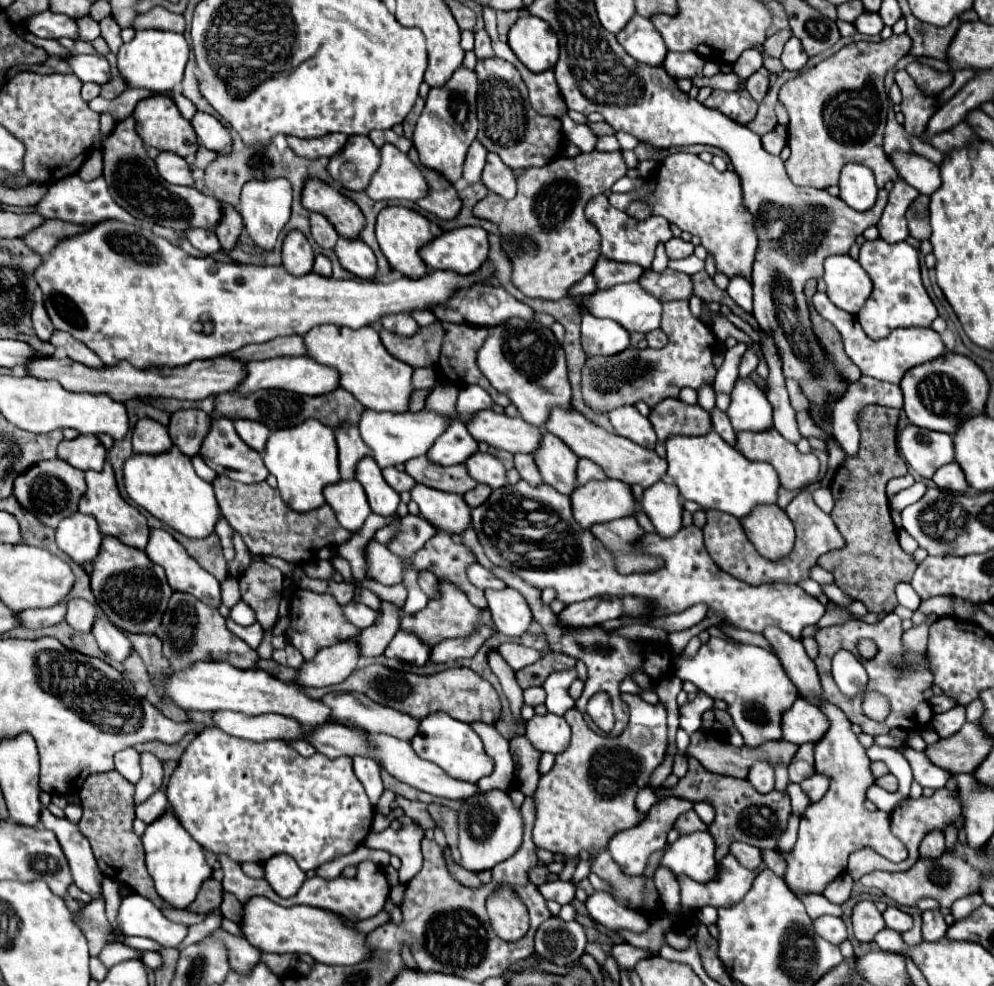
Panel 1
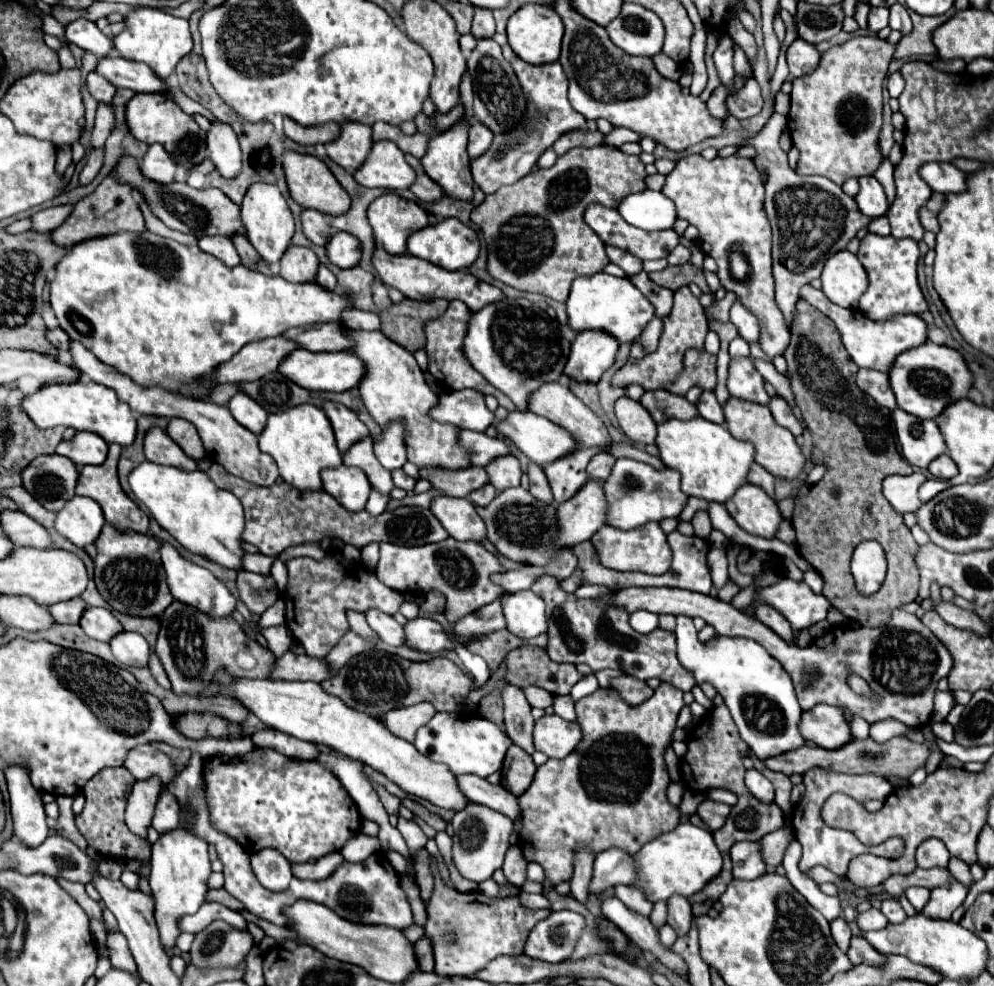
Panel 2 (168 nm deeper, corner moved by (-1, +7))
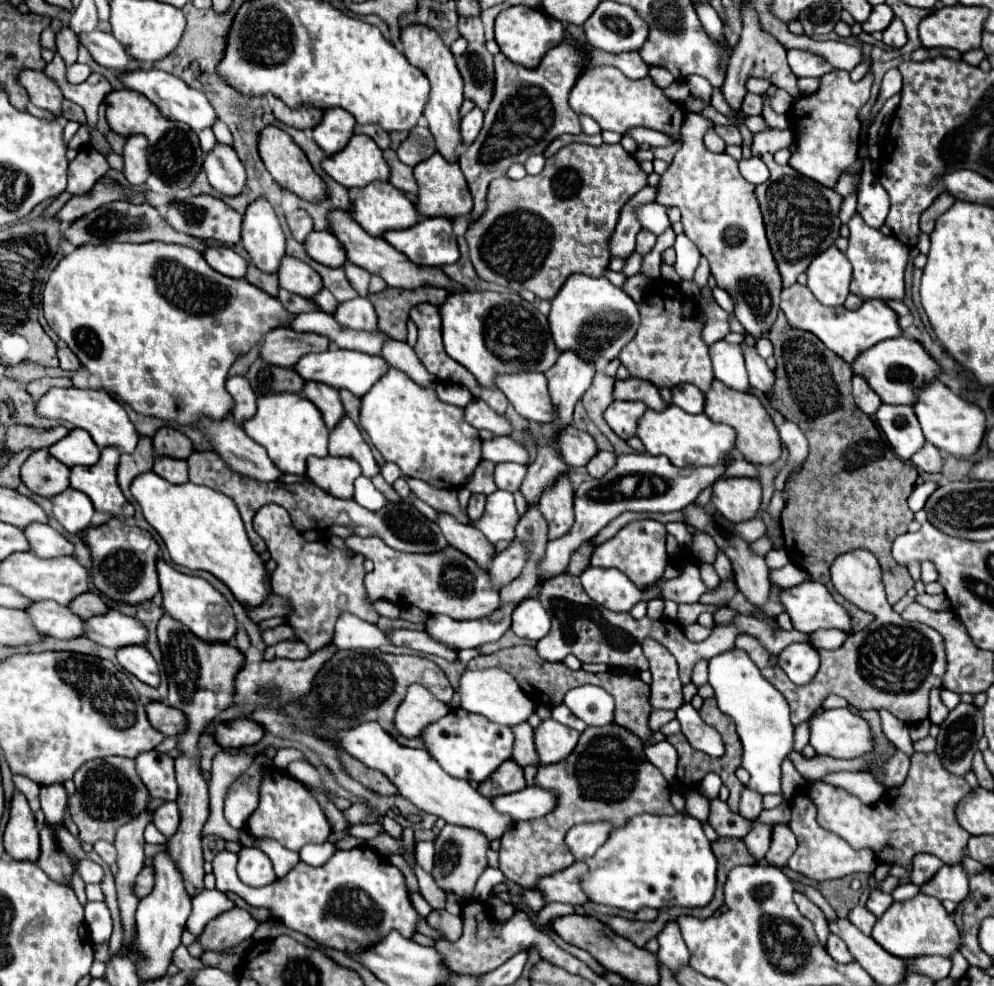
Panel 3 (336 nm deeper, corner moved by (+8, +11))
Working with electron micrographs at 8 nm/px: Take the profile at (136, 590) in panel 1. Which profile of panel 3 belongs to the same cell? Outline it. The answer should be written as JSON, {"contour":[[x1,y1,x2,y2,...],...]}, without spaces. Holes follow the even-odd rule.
{"contour":[[110,519,104,525,90,527,86,531,86,545,92,555,92,583,100,593,114,601,124,603,144,603,152,601,160,593,158,575,156,575,156,559,158,559,158,543,148,531,138,527,130,527,120,519]]}

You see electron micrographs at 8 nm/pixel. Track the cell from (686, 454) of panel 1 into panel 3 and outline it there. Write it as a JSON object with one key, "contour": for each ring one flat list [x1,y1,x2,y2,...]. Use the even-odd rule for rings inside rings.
{"contour":[[668,405,662,413,648,409,640,419,638,437,650,455,666,455,676,467,716,467,736,447,736,431,732,427,714,423,704,413,690,415,676,405]]}

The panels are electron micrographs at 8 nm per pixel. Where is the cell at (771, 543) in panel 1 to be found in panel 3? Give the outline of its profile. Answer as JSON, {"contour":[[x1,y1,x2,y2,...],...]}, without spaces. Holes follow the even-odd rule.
{"contour":[[720,479,714,483,710,505,730,523,750,521,758,515,762,503,758,479]]}

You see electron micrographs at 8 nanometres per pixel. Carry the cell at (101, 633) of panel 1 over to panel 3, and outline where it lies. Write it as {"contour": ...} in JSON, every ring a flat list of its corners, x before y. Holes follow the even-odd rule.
{"contour":[[142,645,118,647,116,659,128,673,132,673,134,677,138,677,140,681,144,681,150,687,158,687,158,683,160,683,158,665,146,647,142,647]]}

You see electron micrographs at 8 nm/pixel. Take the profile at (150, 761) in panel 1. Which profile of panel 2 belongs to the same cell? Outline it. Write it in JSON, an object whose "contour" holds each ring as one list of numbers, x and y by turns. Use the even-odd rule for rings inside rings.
{"contour":[[151,777,147,781,137,781,127,799,125,823,133,835,139,835,145,841,147,841,147,829,151,827,151,815,155,811,155,803,159,799,159,791,161,791,159,779]]}

